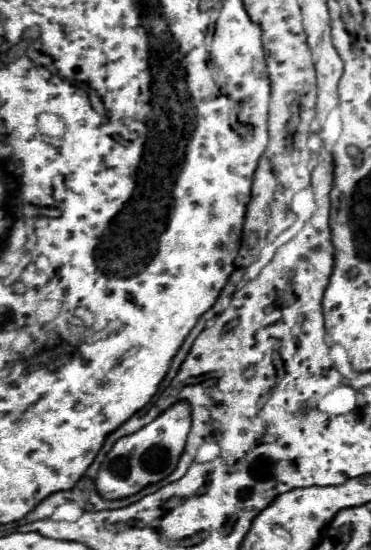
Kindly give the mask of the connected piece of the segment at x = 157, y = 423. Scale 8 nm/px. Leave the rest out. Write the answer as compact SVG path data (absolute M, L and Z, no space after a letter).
M178 401L140 431L118 439L112 451L106 455L104 463L100 465L96 477L98 493L104 499L122 499L138 493L142 487L150 483L158 483L164 477L168 477L176 469L176 463L186 447L190 425L192 425L192 409L186 401Z

